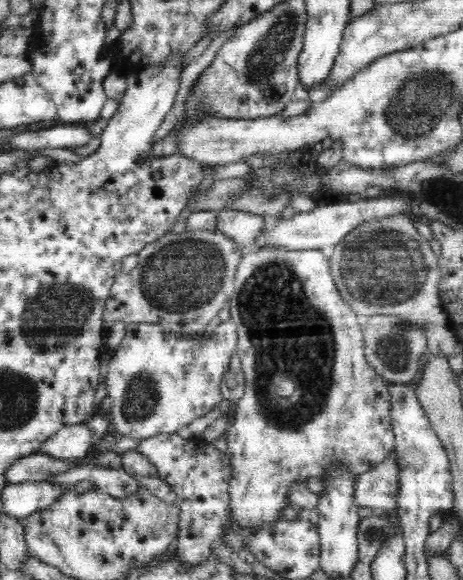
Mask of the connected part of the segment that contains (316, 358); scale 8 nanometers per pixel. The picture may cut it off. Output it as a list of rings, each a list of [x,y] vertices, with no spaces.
[[[263,247],[242,255],[237,266],[234,281],[234,293],[230,304],[229,326],[237,330],[236,354],[239,356],[242,372],[245,376],[244,394],[235,402],[235,417],[233,425],[228,429],[225,438],[228,443],[226,454],[230,457],[232,466],[232,478],[229,481],[230,507],[232,510],[232,521],[230,531],[221,540],[231,544],[236,553],[244,554],[245,539],[249,539],[253,533],[264,530],[269,523],[283,519],[282,509],[289,505],[289,489],[293,482],[306,483],[310,476],[324,478],[324,471],[335,462],[343,462],[347,470],[355,477],[371,471],[384,459],[394,453],[396,446],[395,432],[390,416],[390,393],[389,381],[376,372],[369,365],[365,352],[363,352],[363,332],[357,323],[357,314],[353,308],[342,299],[338,287],[334,282],[330,271],[330,251],[324,249],[293,251],[285,247]]]

